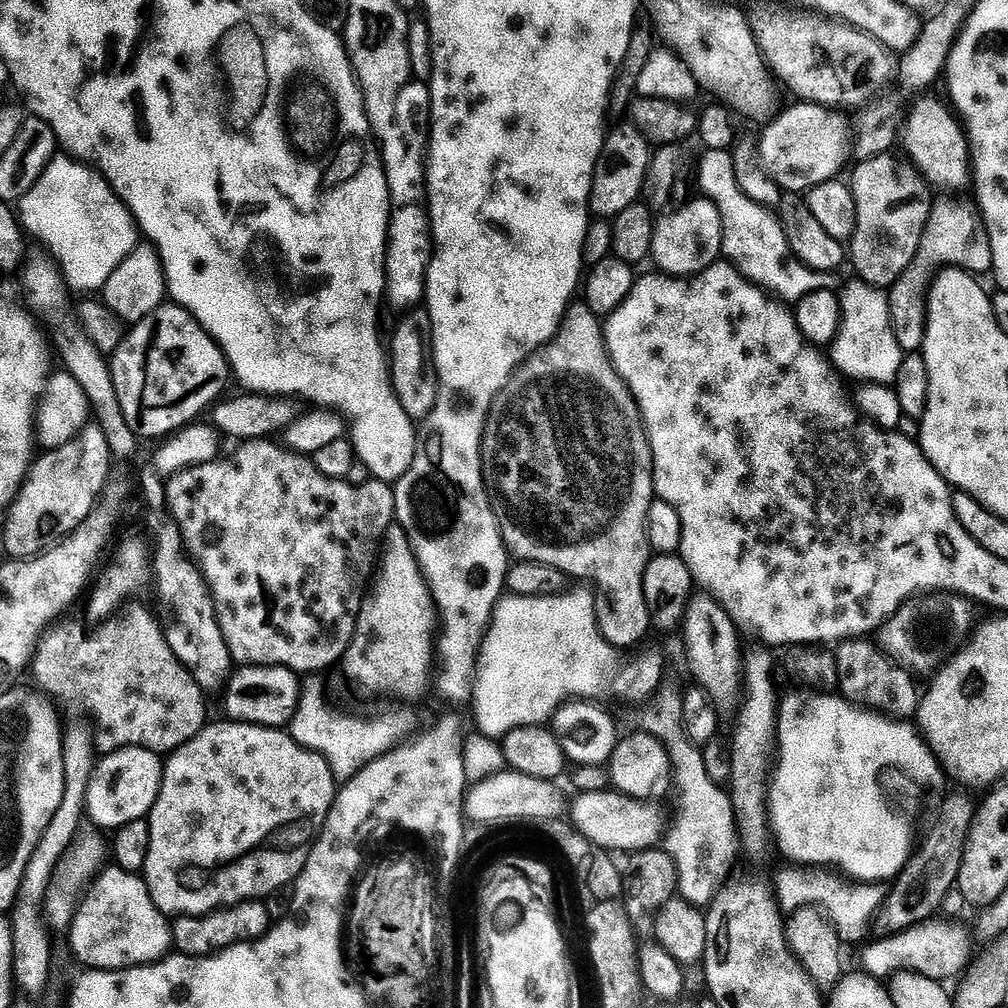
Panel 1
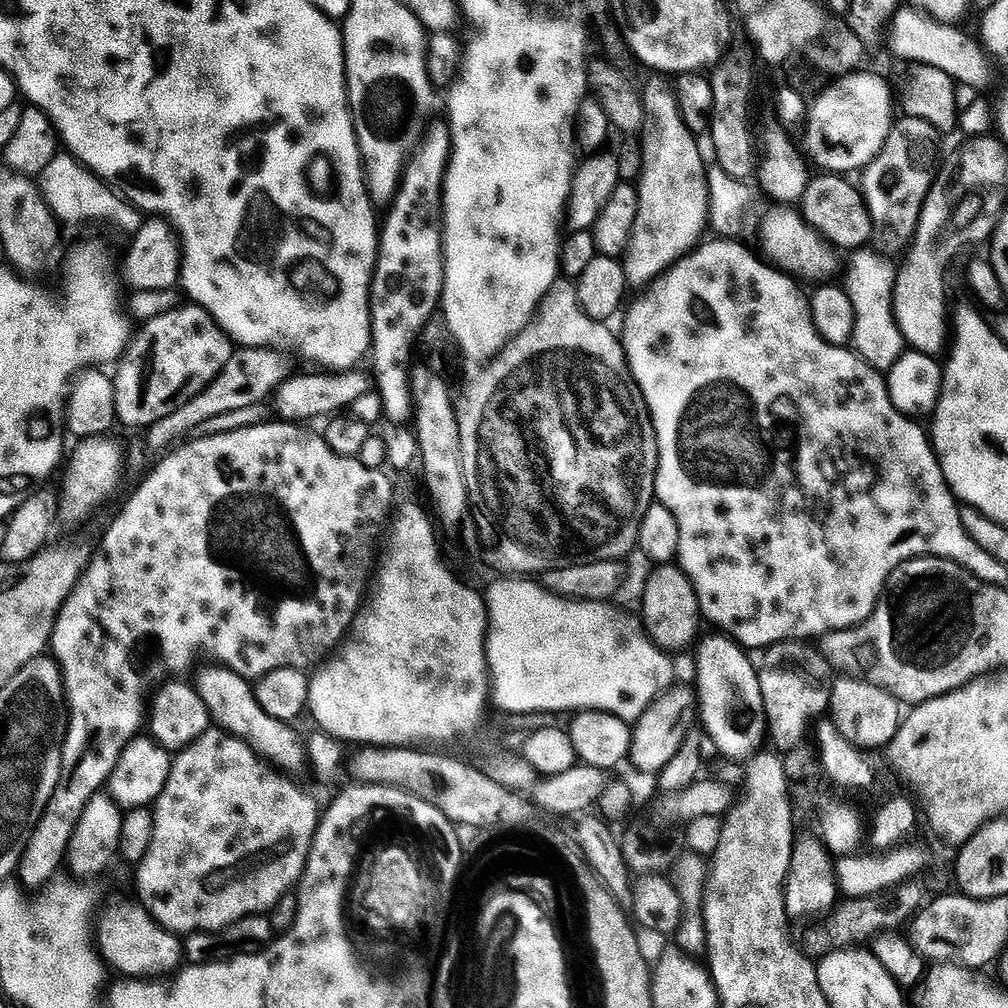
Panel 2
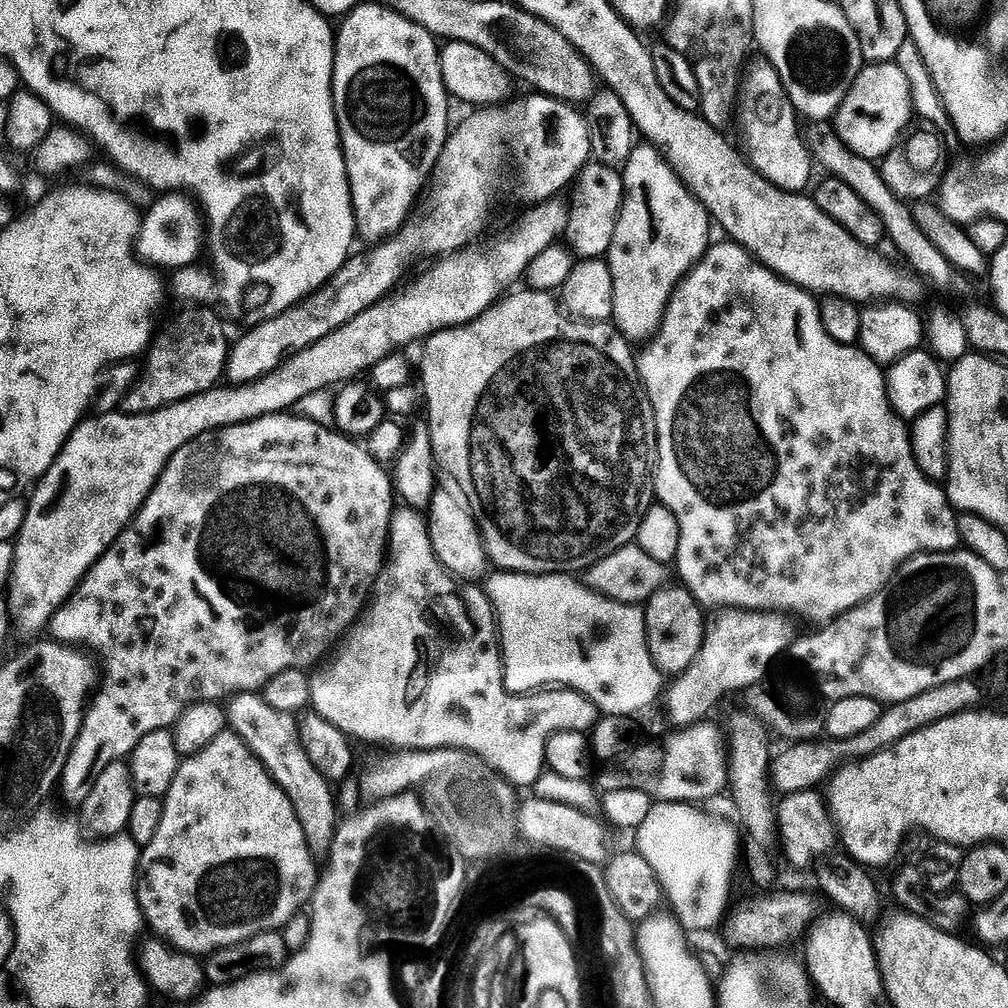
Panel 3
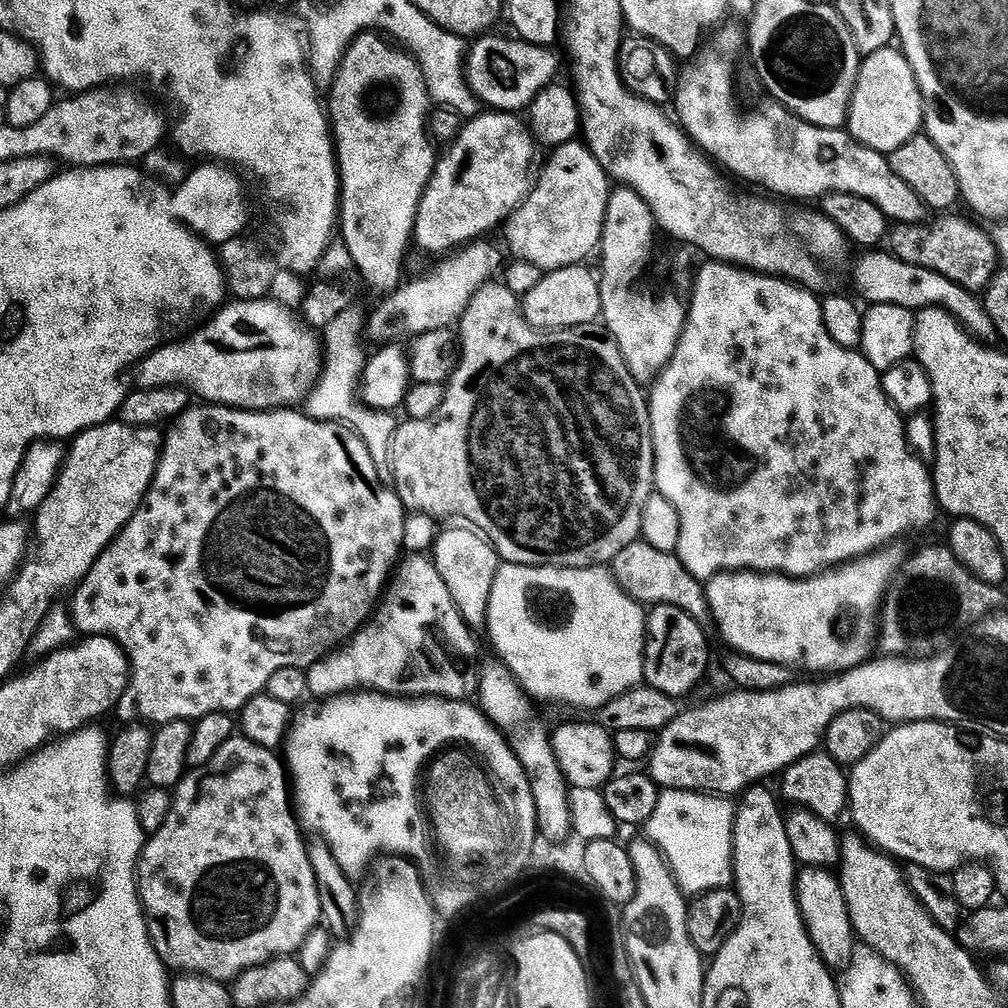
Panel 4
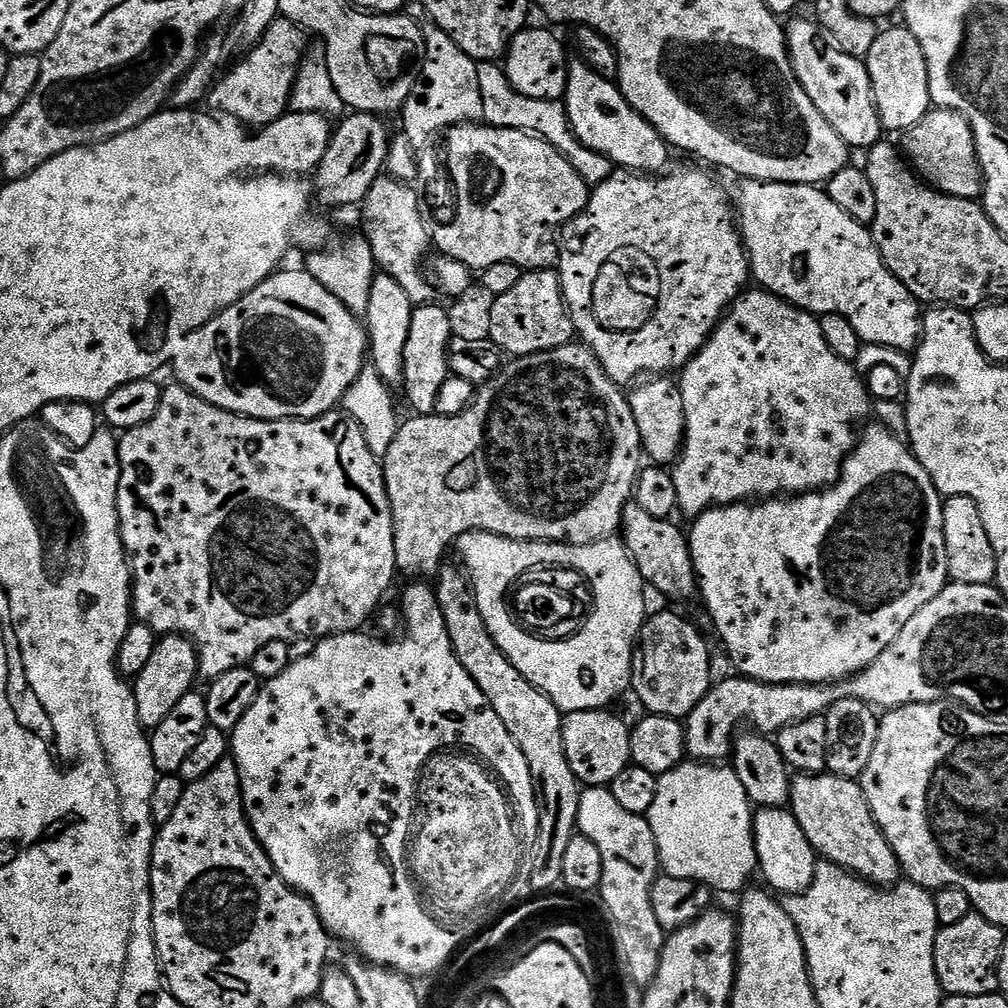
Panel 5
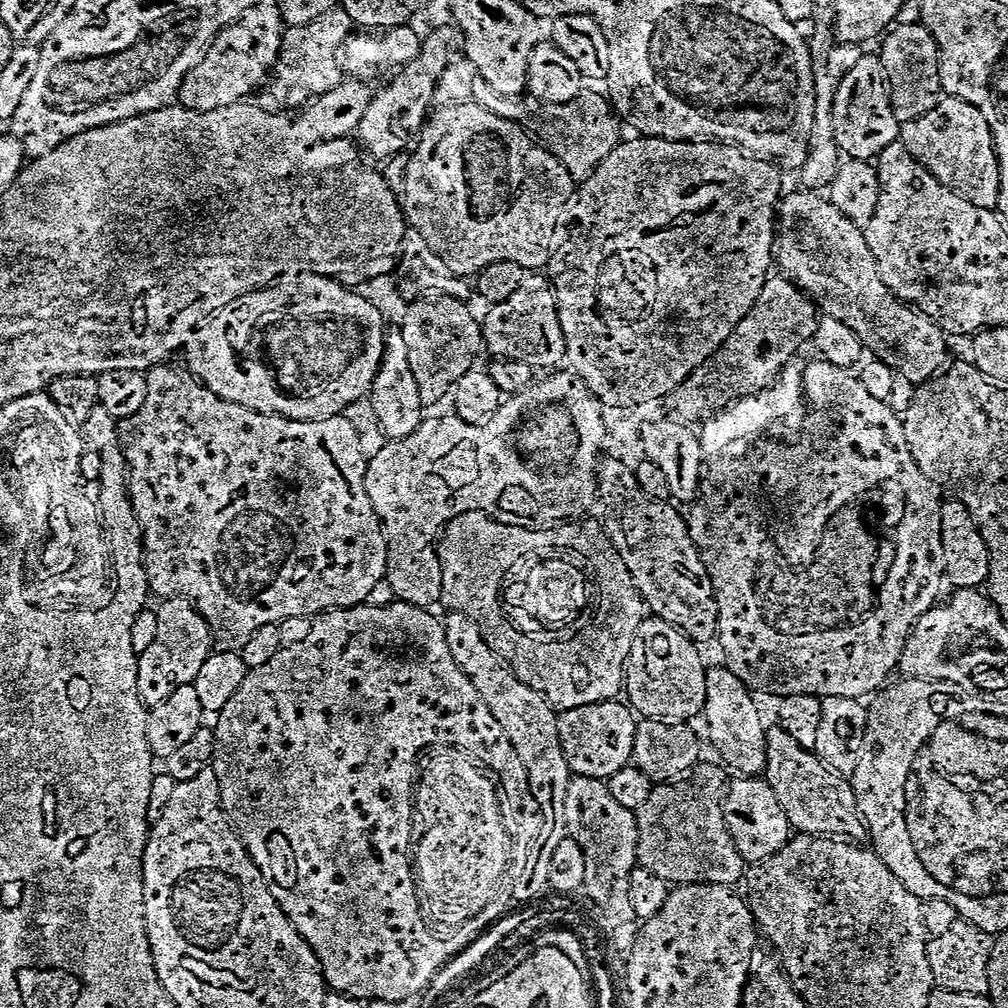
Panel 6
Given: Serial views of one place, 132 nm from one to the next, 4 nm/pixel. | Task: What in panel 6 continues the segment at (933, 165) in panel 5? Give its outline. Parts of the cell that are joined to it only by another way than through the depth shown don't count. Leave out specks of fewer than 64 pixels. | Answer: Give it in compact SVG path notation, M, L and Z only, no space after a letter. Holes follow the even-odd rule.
M944 96L937 99L936 104L926 114L913 120L905 120L900 125L899 143L910 150L910 154L942 182L950 190L954 190L966 202L974 202L979 208L995 209L1000 203L1000 160L996 157L996 144L993 142L992 131L982 118L982 110L970 106L970 102L961 96Z

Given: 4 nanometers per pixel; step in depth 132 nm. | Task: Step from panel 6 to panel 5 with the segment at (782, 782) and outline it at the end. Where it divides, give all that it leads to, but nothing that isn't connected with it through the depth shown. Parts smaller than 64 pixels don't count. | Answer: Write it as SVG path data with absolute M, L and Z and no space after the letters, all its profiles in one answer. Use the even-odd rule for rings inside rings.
M831 774L797 775L791 781L790 811L802 826L817 857L838 865L873 886L892 886L901 879L898 858L876 825L864 789L856 780Z

